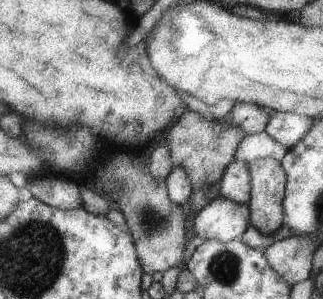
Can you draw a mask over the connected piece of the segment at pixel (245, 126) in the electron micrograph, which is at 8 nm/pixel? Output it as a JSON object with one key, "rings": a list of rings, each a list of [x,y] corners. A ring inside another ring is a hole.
{"rings":[[[235,103],[225,115],[225,120],[231,126],[237,126],[243,134],[247,135],[265,131],[269,118],[271,118],[270,114],[263,112],[263,108],[253,103]]]}

